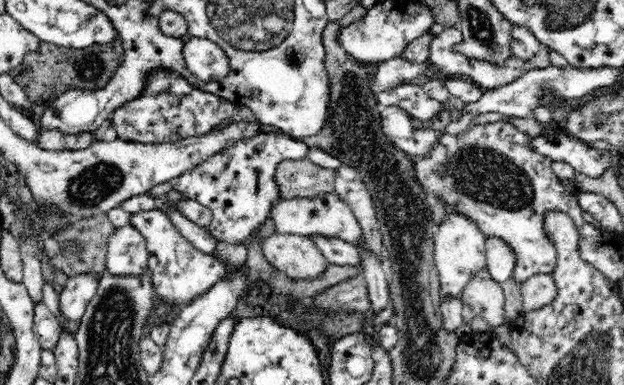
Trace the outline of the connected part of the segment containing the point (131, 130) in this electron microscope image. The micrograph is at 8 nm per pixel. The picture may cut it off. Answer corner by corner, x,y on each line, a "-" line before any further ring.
159,72
150,75
144,91
136,99
115,109
110,118
117,139
162,144
208,133
229,117
237,117
236,105
230,100
199,90
172,73

